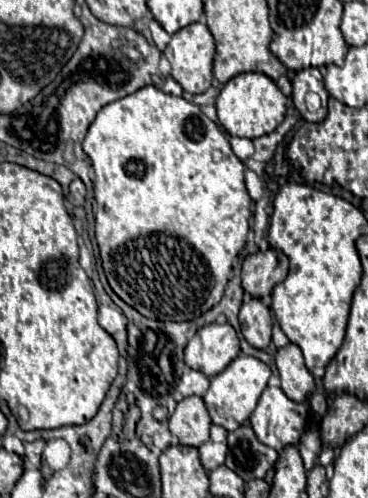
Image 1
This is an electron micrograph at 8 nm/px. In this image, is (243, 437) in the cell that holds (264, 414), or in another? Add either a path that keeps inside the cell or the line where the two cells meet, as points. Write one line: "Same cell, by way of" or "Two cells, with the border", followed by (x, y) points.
Two cells, with the border (247, 423), (253, 428), (257, 439), (261, 443), (276, 449), (278, 452)

